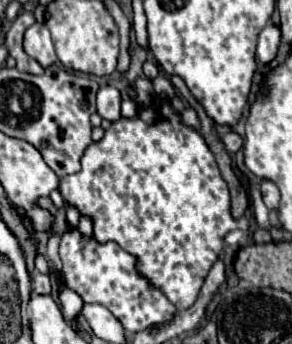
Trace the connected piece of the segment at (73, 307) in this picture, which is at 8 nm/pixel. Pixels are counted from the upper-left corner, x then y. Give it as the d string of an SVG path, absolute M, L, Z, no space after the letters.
M49 263L49 271L51 275L55 277L57 281L57 289L59 289L59 305L61 305L61 313L63 313L63 319L73 325L79 317L81 317L81 311L83 311L83 299L67 285L65 281L65 275L55 271L55 267Z

